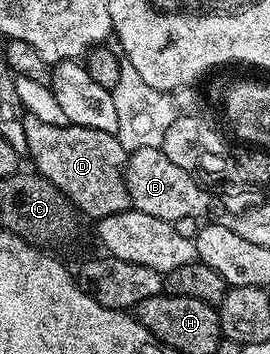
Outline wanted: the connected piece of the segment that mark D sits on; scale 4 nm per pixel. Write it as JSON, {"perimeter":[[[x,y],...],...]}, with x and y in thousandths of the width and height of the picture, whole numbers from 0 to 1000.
{"perimeter":[[[96,322],[81,347],[100,393],[100,438],[137,469],[126,472],[133,492],[219,531],[304,610],[333,607],[333,621],[356,624],[481,593],[456,492],[470,429],[422,373],[267,353],[174,353],[174,342],[144,342],[144,331],[115,322]]]}

